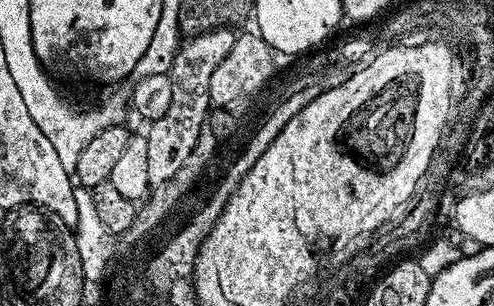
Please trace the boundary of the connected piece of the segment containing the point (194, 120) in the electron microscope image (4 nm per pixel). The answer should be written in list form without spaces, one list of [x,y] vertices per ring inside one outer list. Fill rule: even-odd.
[[[212,28],[209,32],[201,32],[198,36],[188,37],[181,49],[175,54],[175,62],[169,71],[171,78],[171,106],[167,106],[167,114],[163,118],[152,121],[149,130],[144,133],[147,140],[147,165],[150,189],[156,190],[164,186],[175,174],[179,174],[179,166],[191,158],[195,150],[200,131],[207,127],[205,119],[209,116],[211,105],[211,74],[231,46],[235,46],[238,33],[233,28]]]

